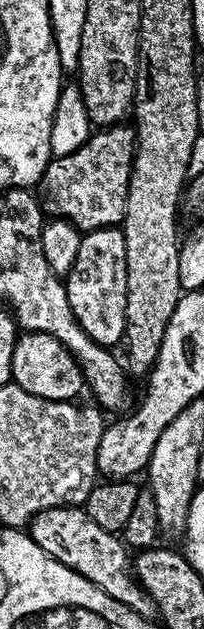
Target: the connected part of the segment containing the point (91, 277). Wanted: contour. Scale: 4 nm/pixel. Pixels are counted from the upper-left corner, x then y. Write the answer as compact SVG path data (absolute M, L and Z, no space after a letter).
M120 226L84 232L75 265L71 265L63 282L82 329L102 347L116 348L125 337L127 305L127 245Z

